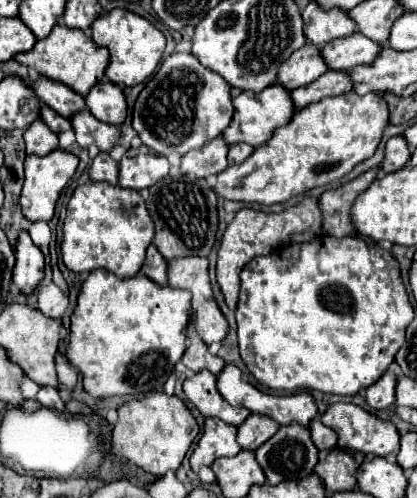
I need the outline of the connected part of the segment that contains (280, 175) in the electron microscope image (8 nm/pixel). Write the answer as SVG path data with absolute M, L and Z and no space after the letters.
M350 91L348 95L320 99L320 103L298 109L288 125L274 129L272 139L256 147L244 163L224 169L214 189L220 197L232 201L284 203L312 187L340 179L356 163L372 157L388 123L390 113L382 93L356 95Z

